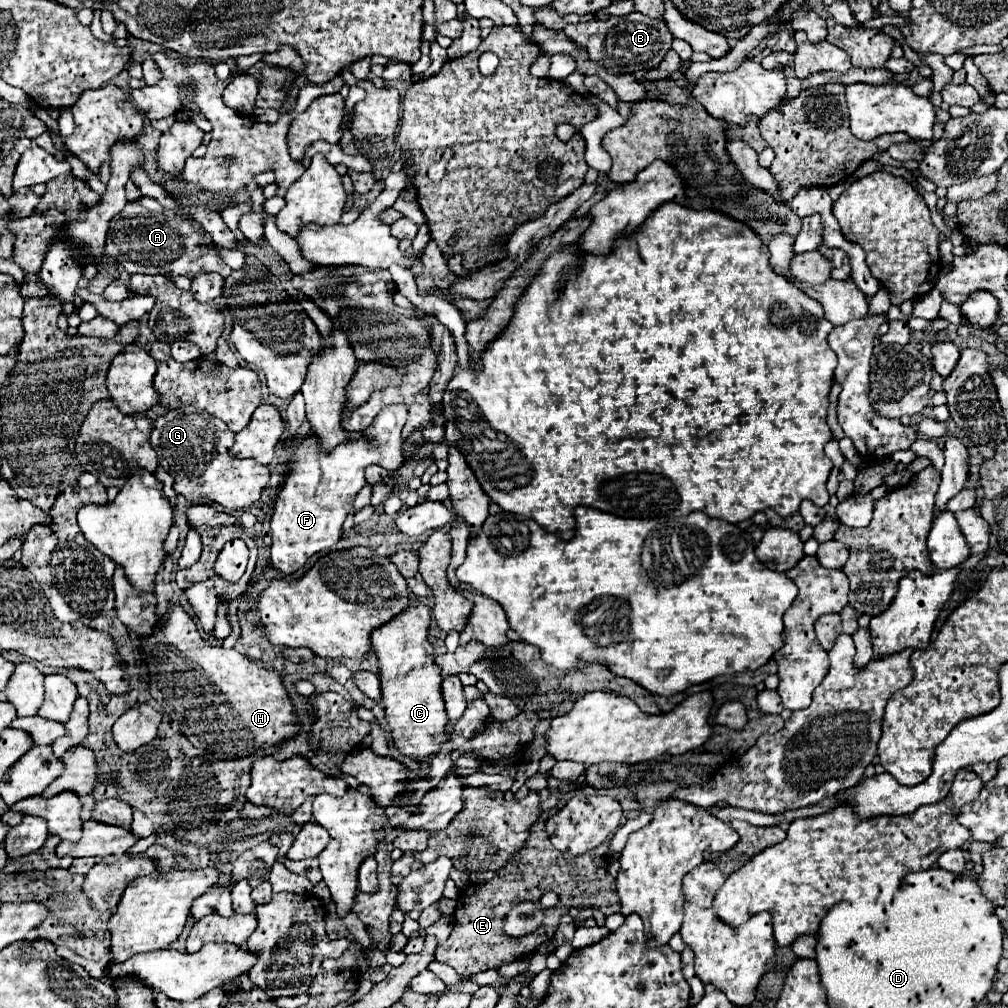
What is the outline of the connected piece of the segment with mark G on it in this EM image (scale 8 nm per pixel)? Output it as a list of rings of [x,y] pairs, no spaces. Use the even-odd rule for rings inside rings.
[[[185,406],[159,416],[153,422],[153,432],[149,440],[157,452],[159,464],[173,478],[195,478],[195,474],[203,474],[203,470],[207,470],[207,462],[211,462],[215,454],[223,454],[223,450],[229,450],[233,446],[233,432],[223,420],[207,414],[205,410]]]

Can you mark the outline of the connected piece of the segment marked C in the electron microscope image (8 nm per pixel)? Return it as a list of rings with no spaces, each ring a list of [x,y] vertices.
[[[411,600],[409,606],[387,624],[371,632],[373,654],[379,664],[381,678],[381,706],[385,708],[385,720],[389,724],[393,742],[405,756],[413,760],[429,760],[443,740],[447,740],[447,714],[441,698],[441,670],[435,666],[433,644],[427,638],[431,624],[431,608],[419,600]]]

